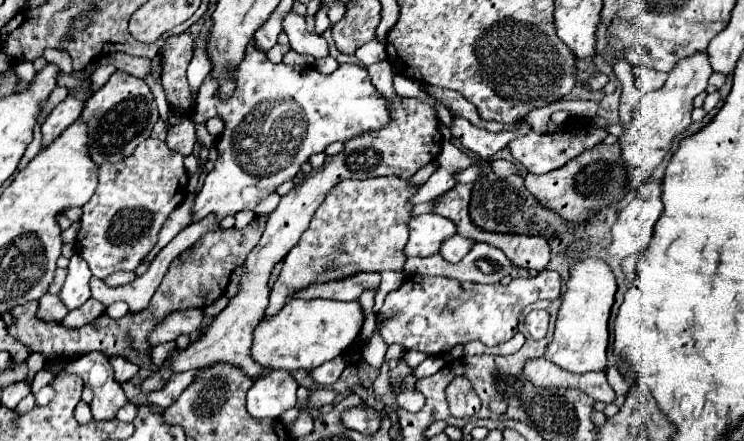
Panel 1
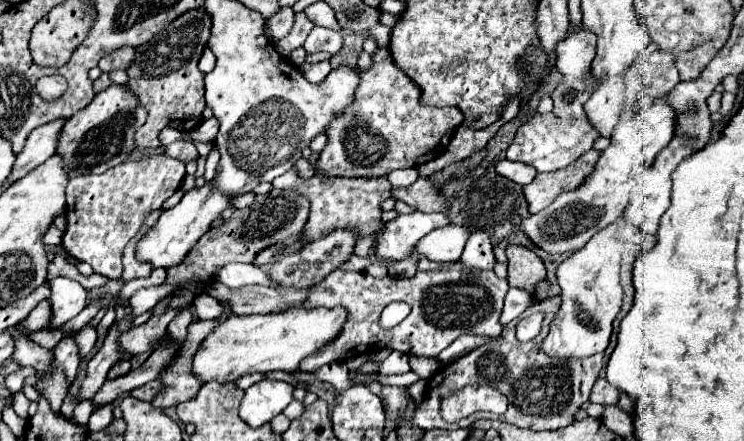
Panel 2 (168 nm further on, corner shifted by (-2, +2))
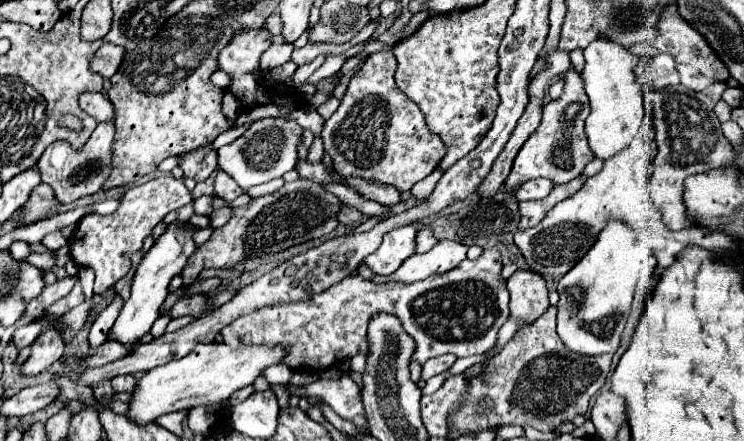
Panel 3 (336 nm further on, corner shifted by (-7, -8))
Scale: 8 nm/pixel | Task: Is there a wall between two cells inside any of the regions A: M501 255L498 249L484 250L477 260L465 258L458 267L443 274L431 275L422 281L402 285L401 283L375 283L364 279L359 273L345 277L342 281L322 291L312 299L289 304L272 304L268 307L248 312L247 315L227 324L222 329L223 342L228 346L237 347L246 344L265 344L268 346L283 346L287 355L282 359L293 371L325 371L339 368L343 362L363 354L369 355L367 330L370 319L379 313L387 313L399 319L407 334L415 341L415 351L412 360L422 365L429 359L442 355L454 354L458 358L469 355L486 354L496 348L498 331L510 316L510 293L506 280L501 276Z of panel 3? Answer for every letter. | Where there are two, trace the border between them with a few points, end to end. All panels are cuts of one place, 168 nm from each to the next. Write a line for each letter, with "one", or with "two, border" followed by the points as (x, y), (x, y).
A: one

